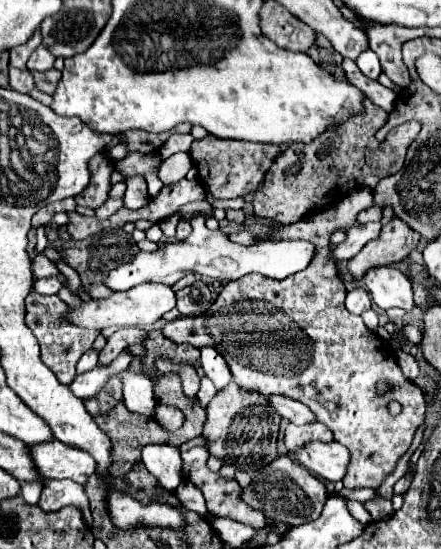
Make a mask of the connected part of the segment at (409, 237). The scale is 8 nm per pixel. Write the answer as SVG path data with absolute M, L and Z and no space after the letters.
M393 218L387 226L383 226L377 240L369 242L353 260L349 260L347 270L355 280L361 280L371 268L391 266L405 260L411 250L415 250L419 238L421 236L413 232L405 222Z

